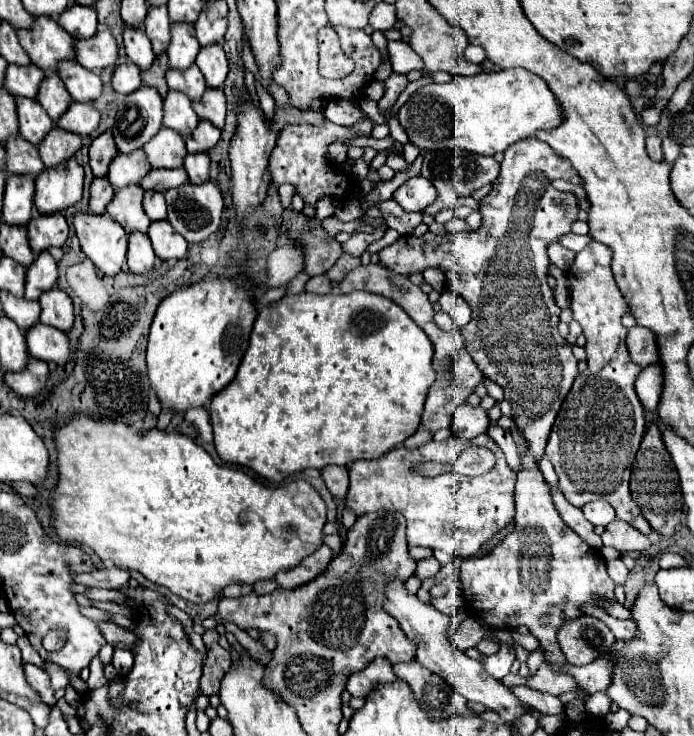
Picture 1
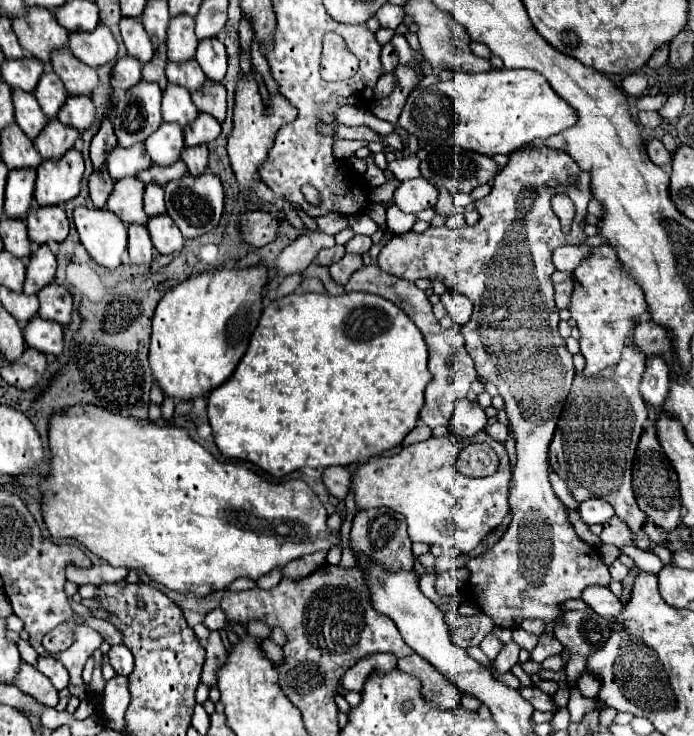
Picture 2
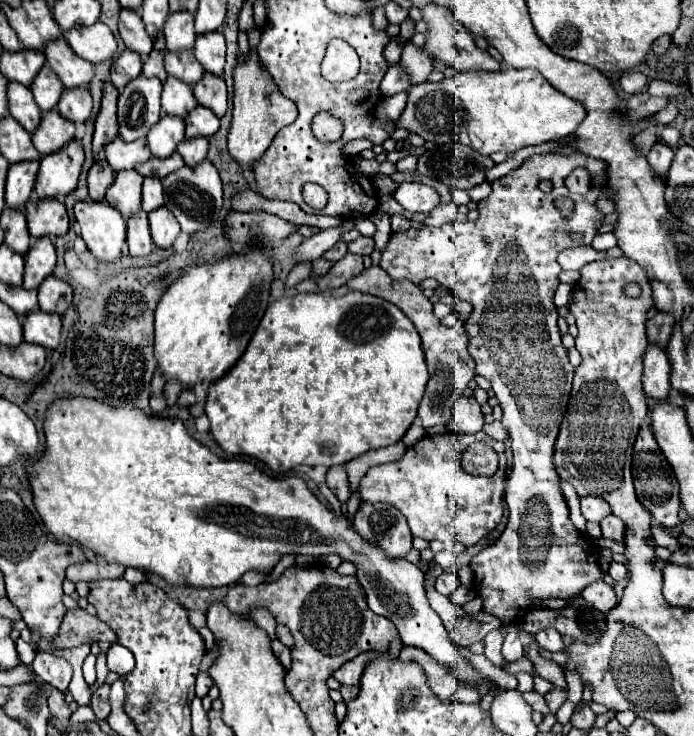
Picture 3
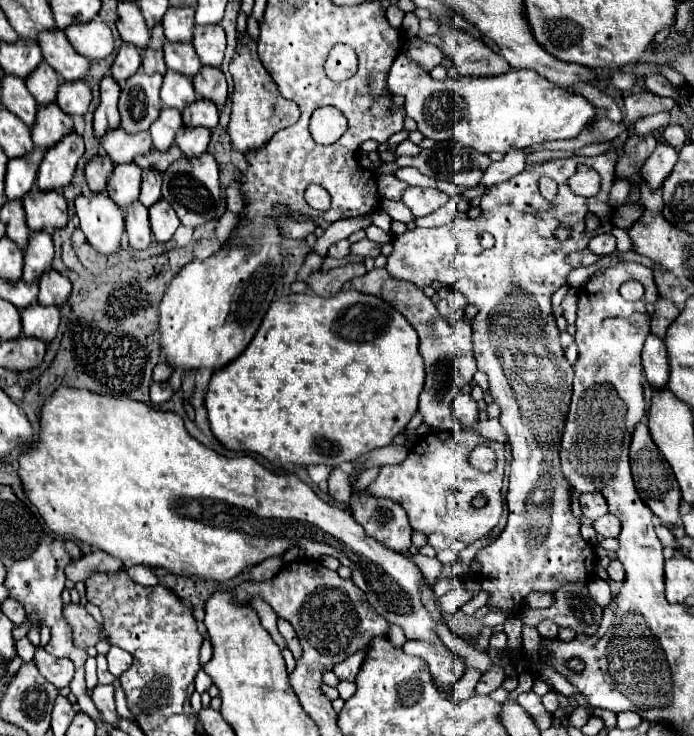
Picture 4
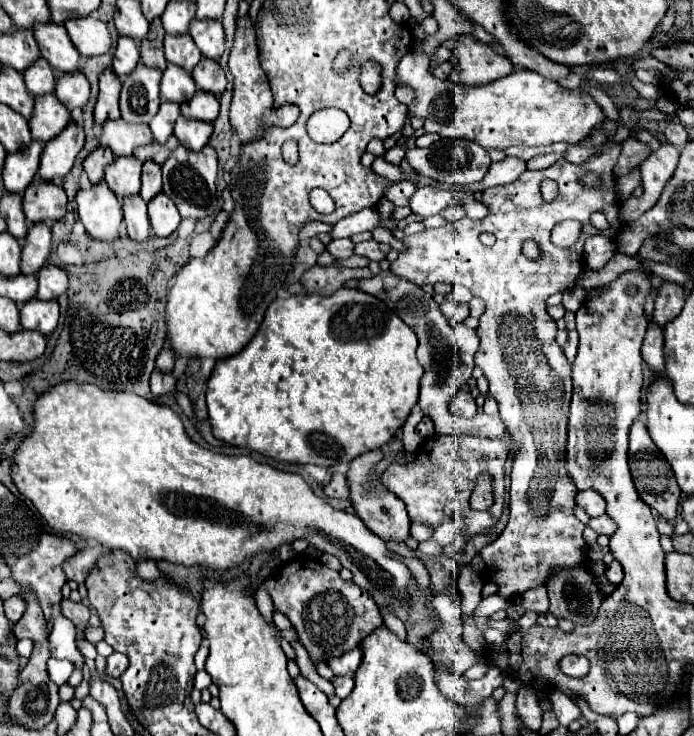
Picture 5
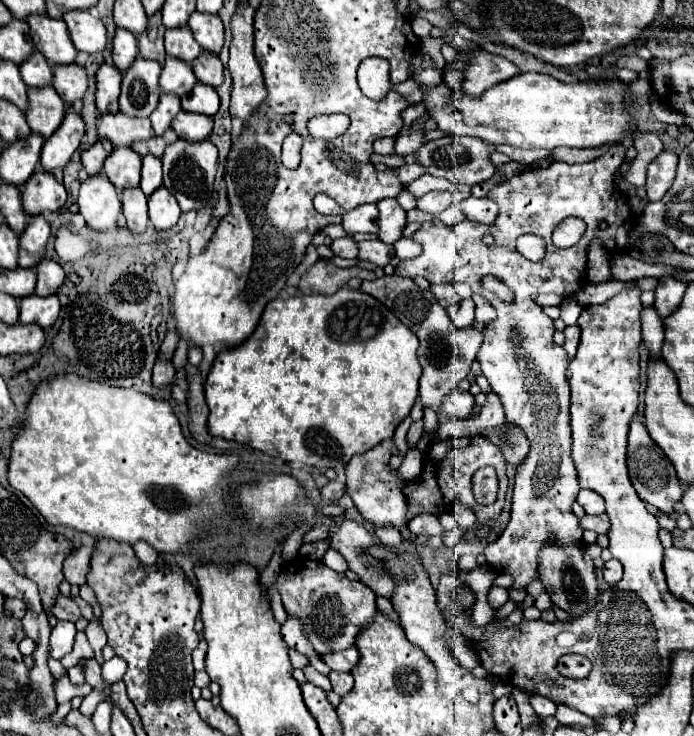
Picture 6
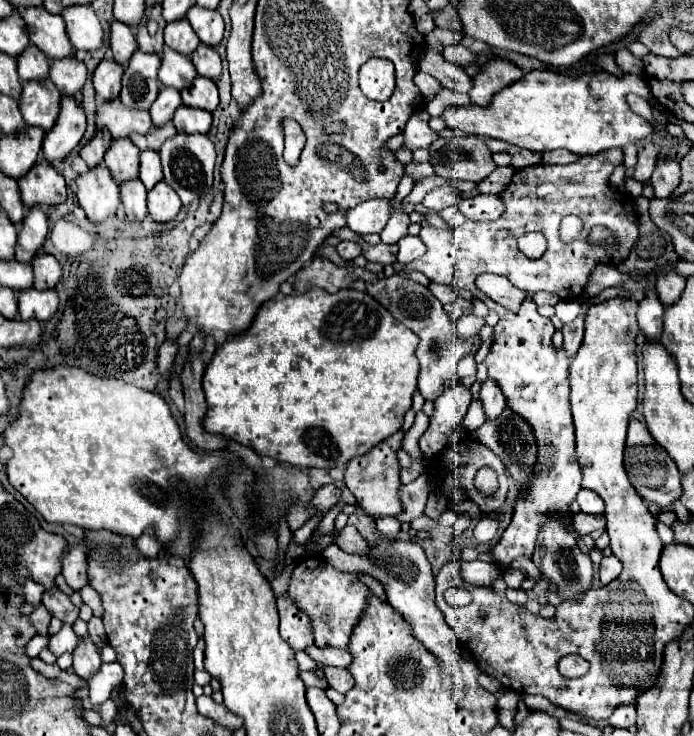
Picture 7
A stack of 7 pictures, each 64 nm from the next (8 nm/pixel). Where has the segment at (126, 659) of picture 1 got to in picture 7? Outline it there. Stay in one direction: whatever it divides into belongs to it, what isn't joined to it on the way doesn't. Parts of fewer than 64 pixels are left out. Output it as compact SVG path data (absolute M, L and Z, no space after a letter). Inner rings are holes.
M110 662L110 664L102 664L100 672L96 676L92 676L92 680L88 680L90 692L88 692L88 702L92 706L98 706L102 702L106 702L110 698L110 692L116 684L122 684L124 678L124 668L118 662Z

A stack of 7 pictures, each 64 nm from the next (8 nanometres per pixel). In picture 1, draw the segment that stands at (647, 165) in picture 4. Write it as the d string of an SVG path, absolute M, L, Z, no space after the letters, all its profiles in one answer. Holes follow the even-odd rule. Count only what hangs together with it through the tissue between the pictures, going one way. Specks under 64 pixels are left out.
M648 136L646 138L646 150L652 160L664 160L662 156L662 140L658 136Z

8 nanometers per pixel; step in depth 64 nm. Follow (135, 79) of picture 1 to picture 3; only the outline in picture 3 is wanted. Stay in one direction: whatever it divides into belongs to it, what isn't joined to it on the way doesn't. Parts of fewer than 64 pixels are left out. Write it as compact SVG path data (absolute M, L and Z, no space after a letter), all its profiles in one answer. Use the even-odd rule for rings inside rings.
M122 52L118 56L118 60L112 64L112 84L122 90L128 82L132 82L134 78L138 78L142 72L142 58L136 52Z

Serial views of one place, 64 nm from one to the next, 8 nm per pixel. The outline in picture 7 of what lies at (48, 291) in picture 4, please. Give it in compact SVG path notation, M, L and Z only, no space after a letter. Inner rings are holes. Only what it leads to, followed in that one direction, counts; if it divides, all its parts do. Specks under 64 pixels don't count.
M38 254L36 260L32 260L32 268L34 268L36 290L52 290L62 278L62 268L58 260L50 254Z

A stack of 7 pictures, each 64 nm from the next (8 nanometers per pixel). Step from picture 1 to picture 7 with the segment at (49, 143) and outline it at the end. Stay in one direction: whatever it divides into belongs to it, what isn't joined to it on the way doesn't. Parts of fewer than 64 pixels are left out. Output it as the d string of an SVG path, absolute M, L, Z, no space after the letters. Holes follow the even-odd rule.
M52 80L42 82L22 82L22 98L20 112L28 126L42 128L50 132L60 114L60 92L52 84Z

